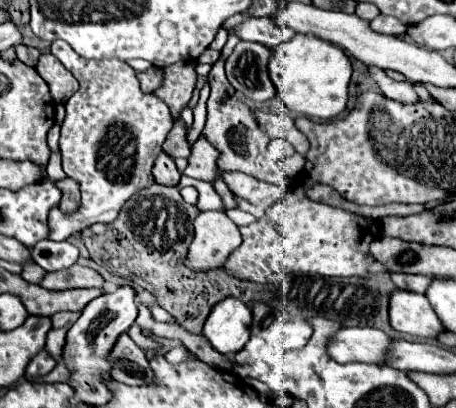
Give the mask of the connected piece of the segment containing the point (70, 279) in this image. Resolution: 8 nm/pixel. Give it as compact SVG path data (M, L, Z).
M73 265L63 271L47 273L45 279L41 281L41 287L53 289L53 291L71 289L71 287L97 287L97 289L101 289L103 283L105 283L105 279L95 269Z

